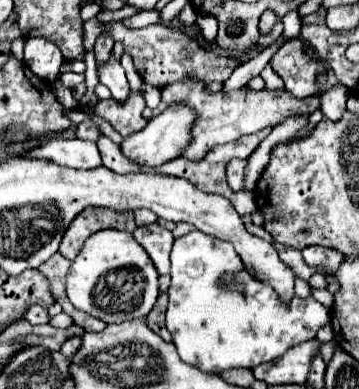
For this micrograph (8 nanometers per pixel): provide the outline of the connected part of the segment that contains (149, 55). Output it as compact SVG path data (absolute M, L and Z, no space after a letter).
M91 18L89 22L83 24L83 30L85 30L85 36L83 36L85 50L93 50L93 44L101 34L111 36L115 42L121 42L125 54L129 54L133 58L135 70L139 72L143 82L147 82L149 86L155 86L159 90L167 88L169 84L187 82L187 80L201 80L205 84L225 82L233 74L233 70L241 64L233 56L219 56L211 48L201 46L197 38L189 36L181 28L171 28L167 24L153 24L153 26L135 30L135 28L123 26L121 22L103 24L97 18Z

